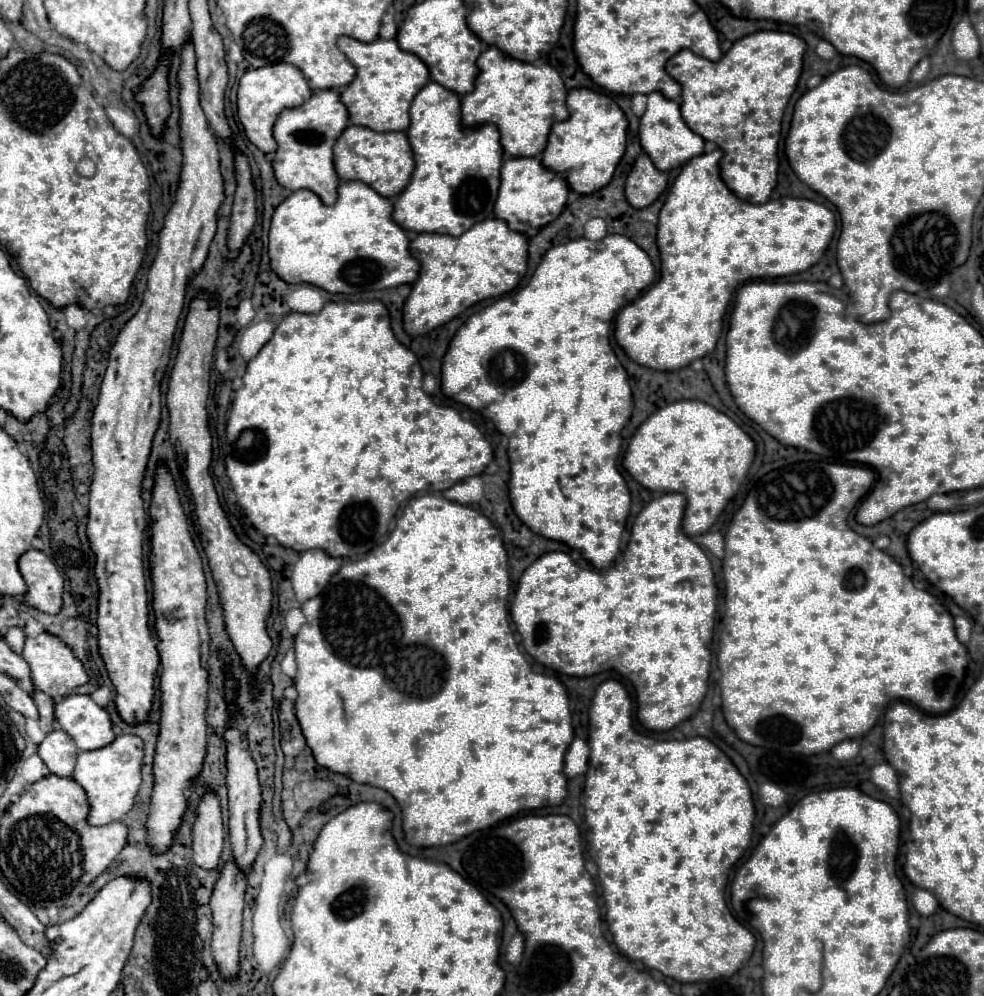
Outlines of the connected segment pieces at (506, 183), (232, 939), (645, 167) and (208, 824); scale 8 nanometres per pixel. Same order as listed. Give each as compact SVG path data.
M508 157L502 165L502 183L494 205L494 215L504 219L512 231L532 233L560 215L568 193L570 187L566 175L544 167L540 157Z
M226 863L222 869L222 875L214 887L212 893L212 923L214 923L214 933L212 933L212 957L218 965L218 973L224 979L234 979L240 971L240 933L242 933L242 909L244 909L244 893L246 893L246 875L234 865Z
M642 153L636 159L636 163L626 179L626 199L636 209L648 207L660 197L660 193L666 189L666 185L668 185L668 175L658 171L654 167L654 163L650 161L650 157L646 153Z
M208 791L198 809L198 817L192 827L192 853L194 853L194 863L202 869L216 869L220 863L222 855L222 845L224 845L224 827L222 827L222 813L220 813L220 801L218 797Z

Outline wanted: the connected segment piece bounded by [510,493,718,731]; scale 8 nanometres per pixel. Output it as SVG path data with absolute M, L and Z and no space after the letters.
M664 493L662 497L650 501L640 515L634 519L632 525L632 535L630 535L630 543L622 555L622 561L618 561L616 565L612 565L610 569L588 569L588 567L580 567L578 563L572 561L572 557L568 553L562 551L552 551L552 553L544 553L540 559L536 559L520 577L514 601L510 605L510 613L512 613L512 621L516 623L518 633L522 635L522 645L524 649L542 665L552 667L560 673L566 675L576 675L576 677L588 677L588 675L596 675L608 669L618 671L624 679L628 679L634 689L636 689L636 697L638 697L638 719L646 729L652 731L668 731L672 727L676 727L678 723L686 721L692 715L692 709L696 711L706 695L708 689L708 677L710 677L710 641L712 641L712 631L714 631L714 615L716 615L716 581L714 581L714 571L710 565L710 559L706 557L706 553L682 531L682 515L684 515L684 507L686 507L686 499L680 493Z

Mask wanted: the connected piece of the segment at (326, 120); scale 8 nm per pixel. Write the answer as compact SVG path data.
M336 89L316 91L304 105L284 111L274 125L274 139L278 143L278 151L272 161L272 167L276 173L276 181L288 191L310 189L326 205L336 203L340 177L334 169L332 147L346 127L348 109L340 99L340 91Z

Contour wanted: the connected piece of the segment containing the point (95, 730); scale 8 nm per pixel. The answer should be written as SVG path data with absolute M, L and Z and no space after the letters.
M68 695L54 713L62 731L76 741L80 751L94 751L116 739L110 715L90 695Z

